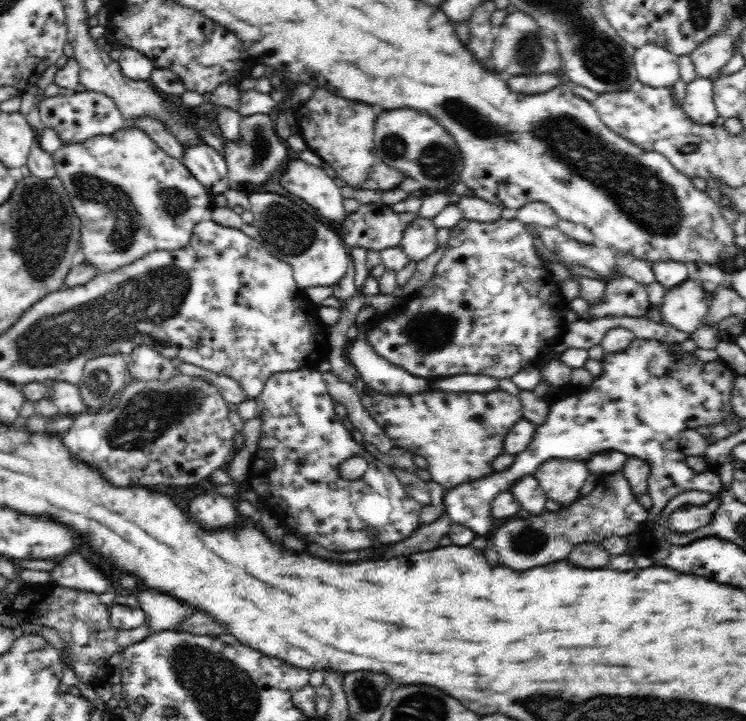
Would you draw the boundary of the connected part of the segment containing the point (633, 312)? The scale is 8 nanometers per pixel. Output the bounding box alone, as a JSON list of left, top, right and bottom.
[590,278,652,318]

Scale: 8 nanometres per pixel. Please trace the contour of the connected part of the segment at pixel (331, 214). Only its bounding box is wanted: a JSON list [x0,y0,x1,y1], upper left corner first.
[278,158,348,224]

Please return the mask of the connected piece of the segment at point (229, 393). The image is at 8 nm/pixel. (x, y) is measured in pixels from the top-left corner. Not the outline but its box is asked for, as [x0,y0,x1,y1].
[174,360,248,406]

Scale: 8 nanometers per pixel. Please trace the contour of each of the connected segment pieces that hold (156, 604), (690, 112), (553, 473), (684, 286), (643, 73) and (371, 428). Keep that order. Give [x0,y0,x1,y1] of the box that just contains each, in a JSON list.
[[134,592,196,634],[682,78,718,126],[532,458,590,506],[660,278,710,334],[634,44,680,88],[322,372,396,454]]

